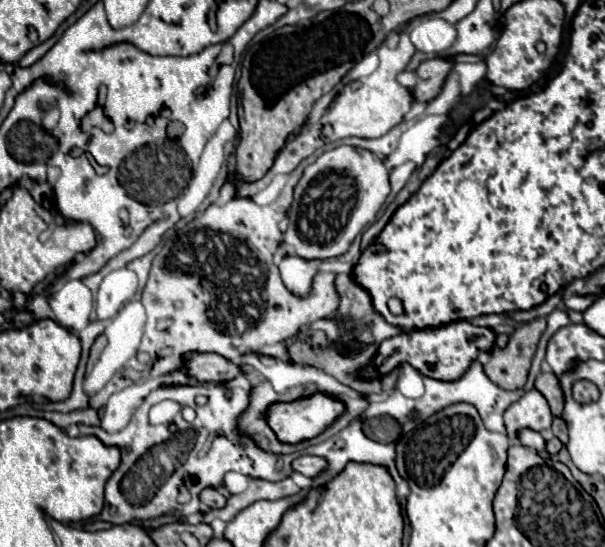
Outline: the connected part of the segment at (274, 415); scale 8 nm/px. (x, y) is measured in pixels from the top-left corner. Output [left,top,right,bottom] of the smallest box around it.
[266,392,346,444]

